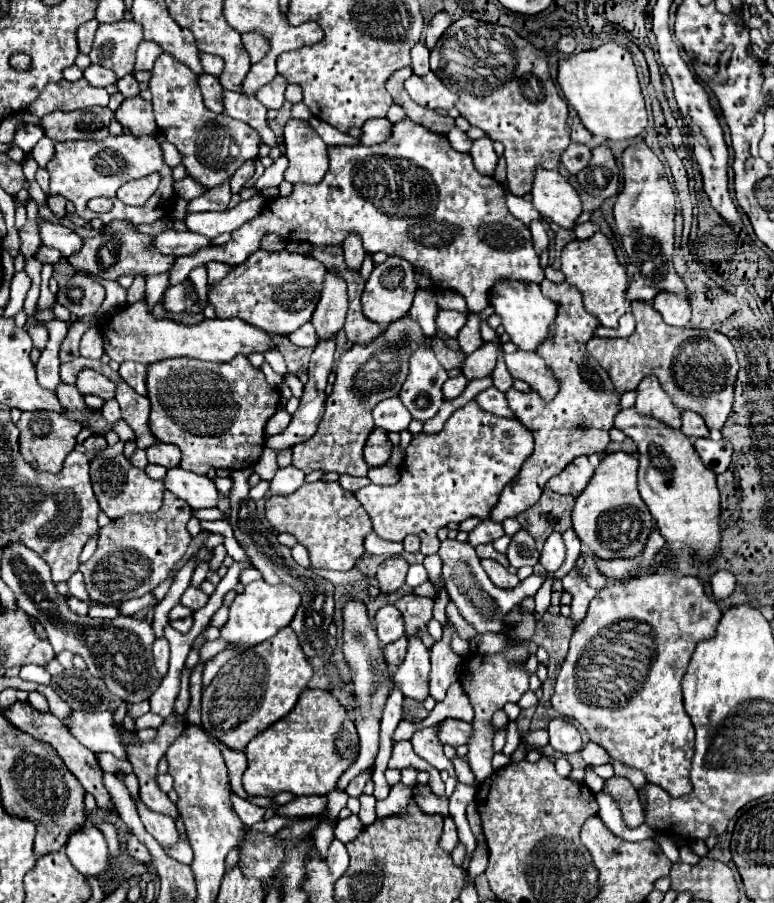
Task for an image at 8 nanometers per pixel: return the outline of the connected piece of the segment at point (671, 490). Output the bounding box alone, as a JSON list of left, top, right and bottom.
[614,406,720,562]

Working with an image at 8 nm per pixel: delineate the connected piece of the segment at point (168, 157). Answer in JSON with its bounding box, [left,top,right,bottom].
[158,136,180,168]

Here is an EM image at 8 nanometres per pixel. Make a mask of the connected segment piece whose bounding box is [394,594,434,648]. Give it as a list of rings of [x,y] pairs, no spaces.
[[[408,594],[408,596],[402,596],[394,606],[400,610],[400,614],[404,618],[406,634],[414,634],[416,638],[420,638],[424,642],[426,648],[432,648],[434,642],[426,630],[426,624],[432,620],[432,608],[434,608],[432,598]]]

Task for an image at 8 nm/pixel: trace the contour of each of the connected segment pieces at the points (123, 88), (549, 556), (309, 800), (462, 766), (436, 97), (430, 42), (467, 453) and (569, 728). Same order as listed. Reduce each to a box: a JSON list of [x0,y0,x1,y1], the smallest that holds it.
[[118,74,140,98],[540,532,566,572],[276,796,328,818],[452,756,476,786],[406,72,458,110],[424,12,452,50],[356,402,534,556],[548,718,582,754]]

